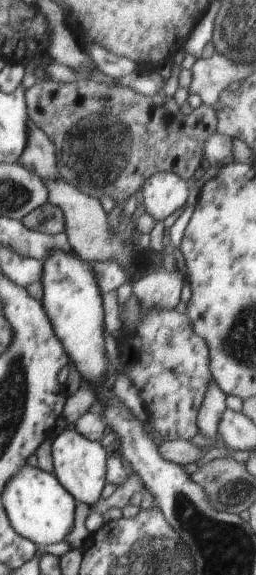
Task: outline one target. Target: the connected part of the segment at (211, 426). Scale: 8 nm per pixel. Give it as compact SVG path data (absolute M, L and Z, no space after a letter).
M212 379L205 396L205 401L198 413L198 432L207 438L219 437L220 417L225 413L226 409L226 395L217 387L217 384Z

